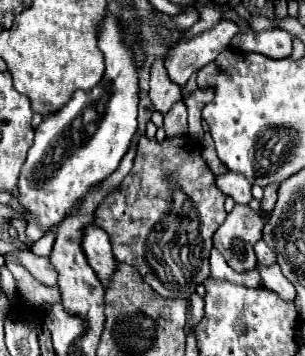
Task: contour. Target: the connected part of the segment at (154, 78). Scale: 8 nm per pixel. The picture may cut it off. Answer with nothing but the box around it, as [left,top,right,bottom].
[150,57,182,115]

